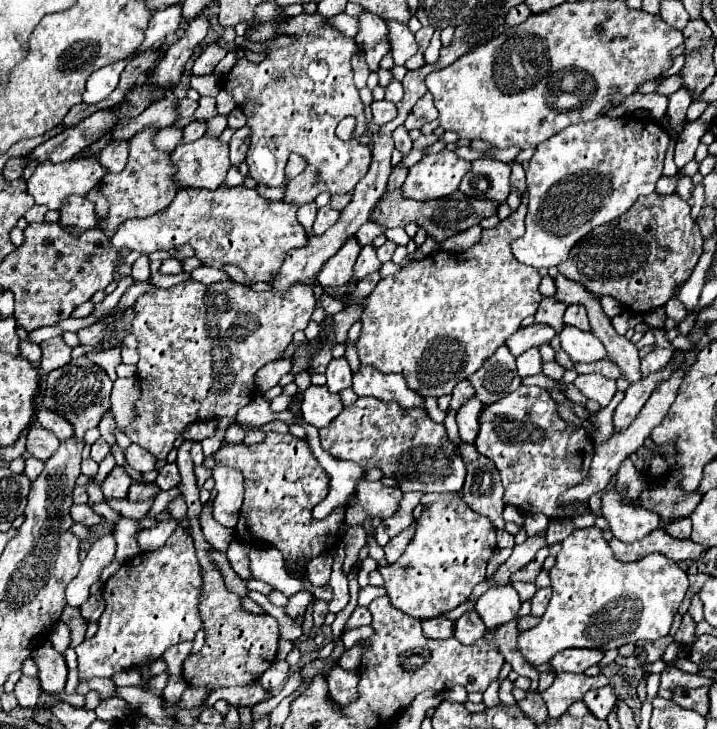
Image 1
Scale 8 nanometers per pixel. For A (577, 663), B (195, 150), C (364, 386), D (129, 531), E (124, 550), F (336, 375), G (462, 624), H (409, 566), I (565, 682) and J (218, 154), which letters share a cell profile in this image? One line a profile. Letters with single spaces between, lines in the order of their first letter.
A
B J
C
D E
F
G
H
I

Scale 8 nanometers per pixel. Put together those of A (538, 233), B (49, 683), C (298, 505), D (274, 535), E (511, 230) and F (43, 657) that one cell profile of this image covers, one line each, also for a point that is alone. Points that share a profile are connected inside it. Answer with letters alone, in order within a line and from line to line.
A
B F
C D
E

